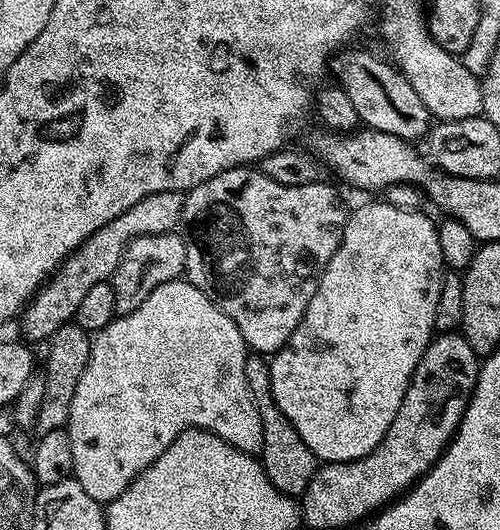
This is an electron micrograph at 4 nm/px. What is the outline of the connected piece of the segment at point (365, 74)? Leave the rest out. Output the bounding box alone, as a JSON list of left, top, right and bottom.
[336,51,430,142]

